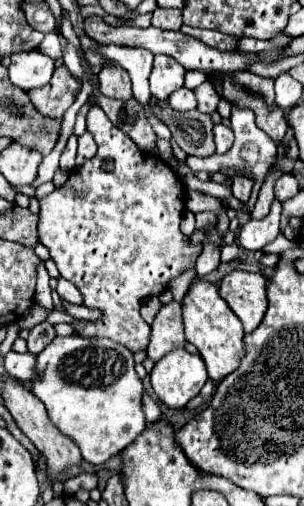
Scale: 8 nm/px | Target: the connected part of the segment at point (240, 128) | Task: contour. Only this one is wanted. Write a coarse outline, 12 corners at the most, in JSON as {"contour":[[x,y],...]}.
{"contour":[[231,109],[233,147],[187,157],[193,171],[251,173],[257,185],[277,159],[277,143],[251,109]]}

